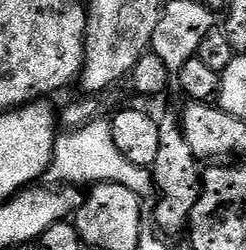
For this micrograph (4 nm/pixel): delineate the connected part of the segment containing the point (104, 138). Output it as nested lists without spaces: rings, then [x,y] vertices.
[[[95,119],[89,121],[83,129],[76,129],[65,134],[67,137],[55,140],[54,157],[46,168],[44,177],[54,187],[93,187],[104,181],[128,187],[134,193],[145,195],[155,192],[150,169],[142,169],[139,165],[128,163],[118,155],[118,148],[112,139],[112,127],[109,120]]]

